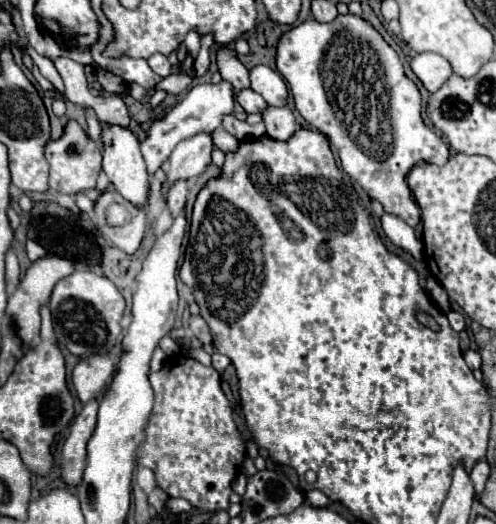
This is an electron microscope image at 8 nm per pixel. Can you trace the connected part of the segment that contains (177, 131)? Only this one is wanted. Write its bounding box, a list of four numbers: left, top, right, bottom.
[142,82,234,174]

